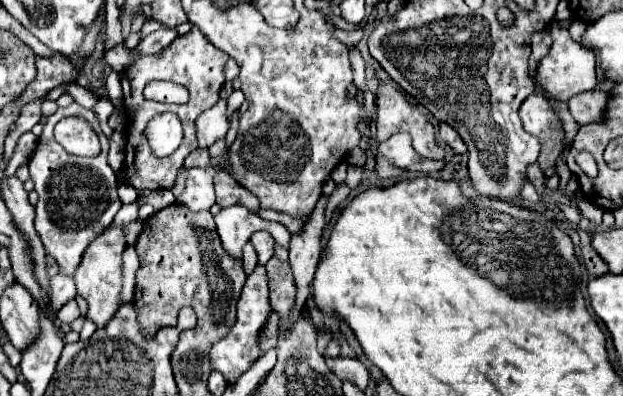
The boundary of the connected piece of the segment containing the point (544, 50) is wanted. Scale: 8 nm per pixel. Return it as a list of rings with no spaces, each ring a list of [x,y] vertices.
[[[539,31],[533,35],[533,53],[529,57],[529,75],[531,77],[535,77],[537,65],[549,53],[549,47],[551,47],[551,35],[547,31]]]

